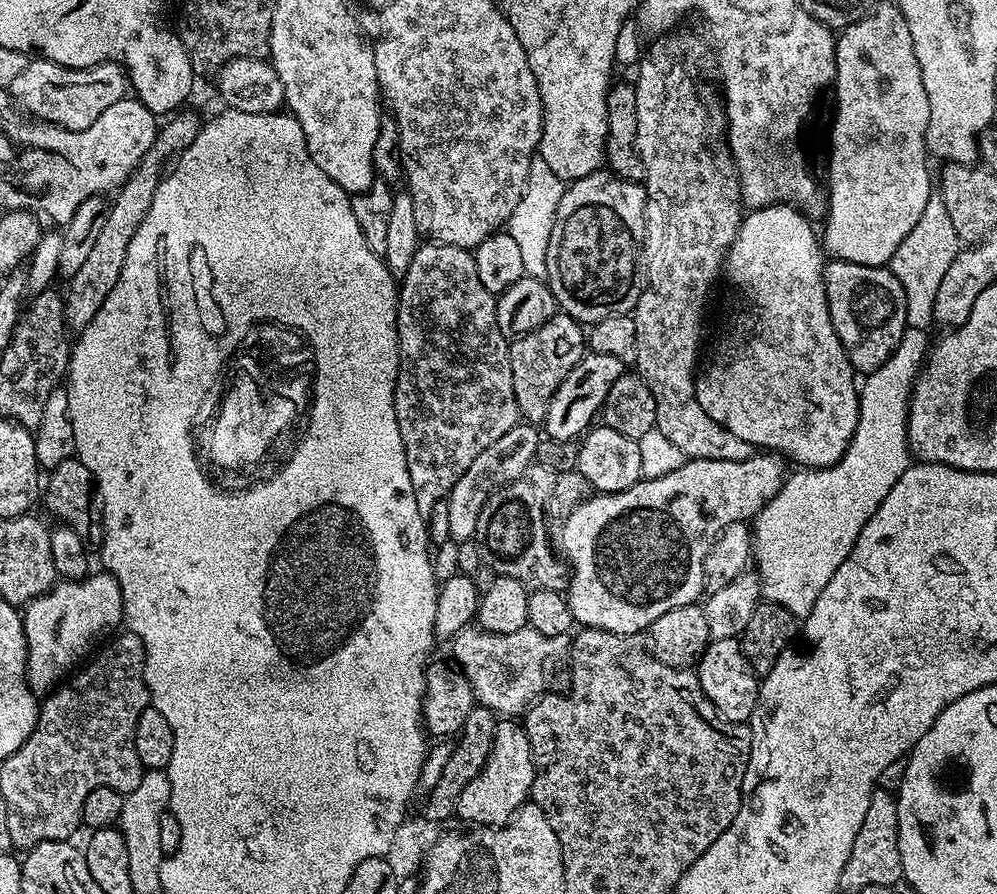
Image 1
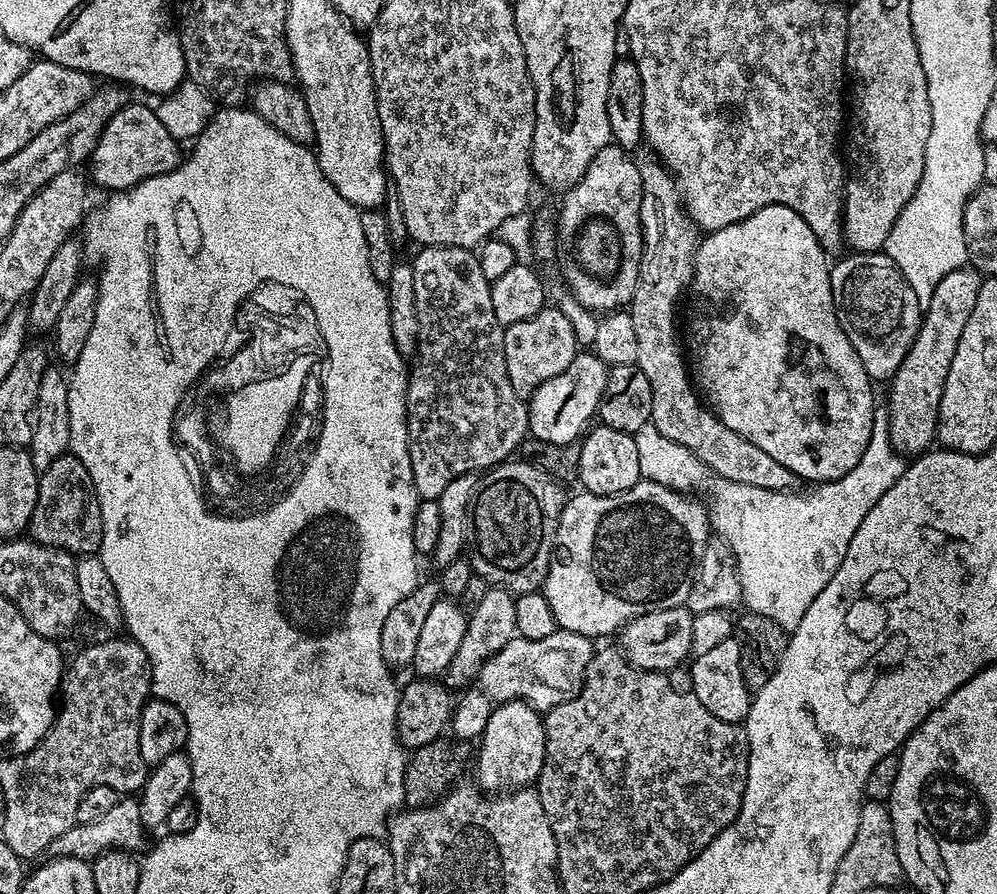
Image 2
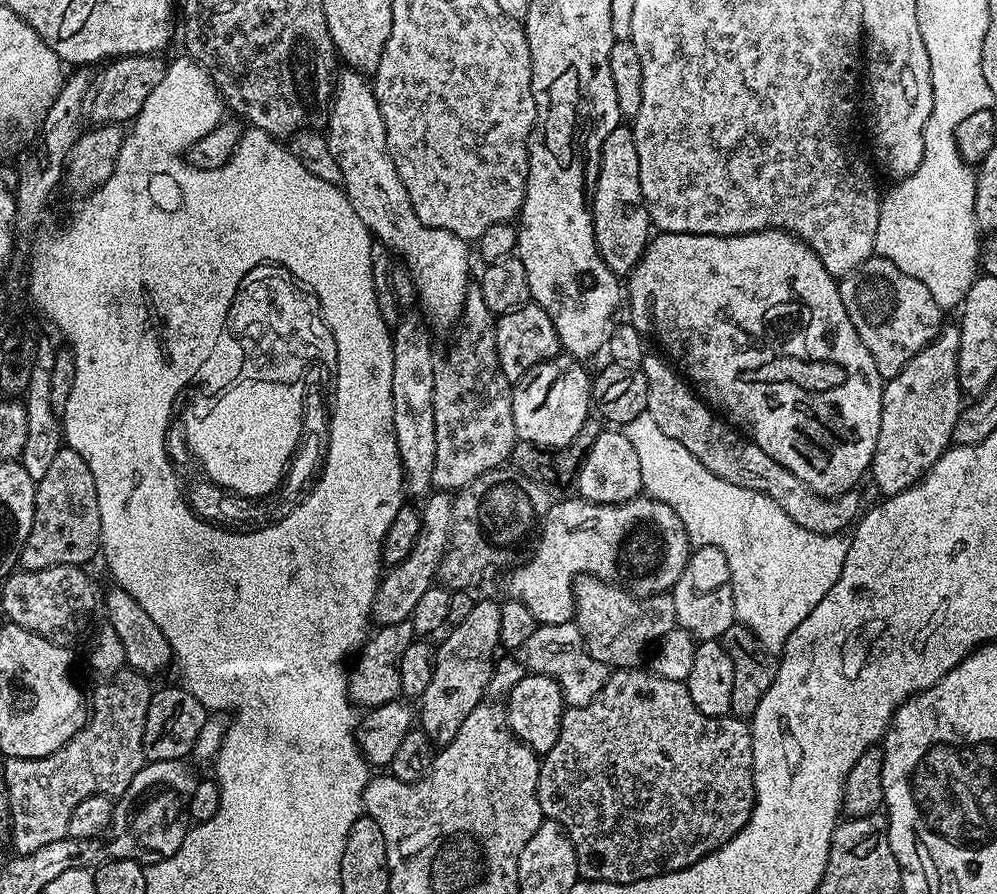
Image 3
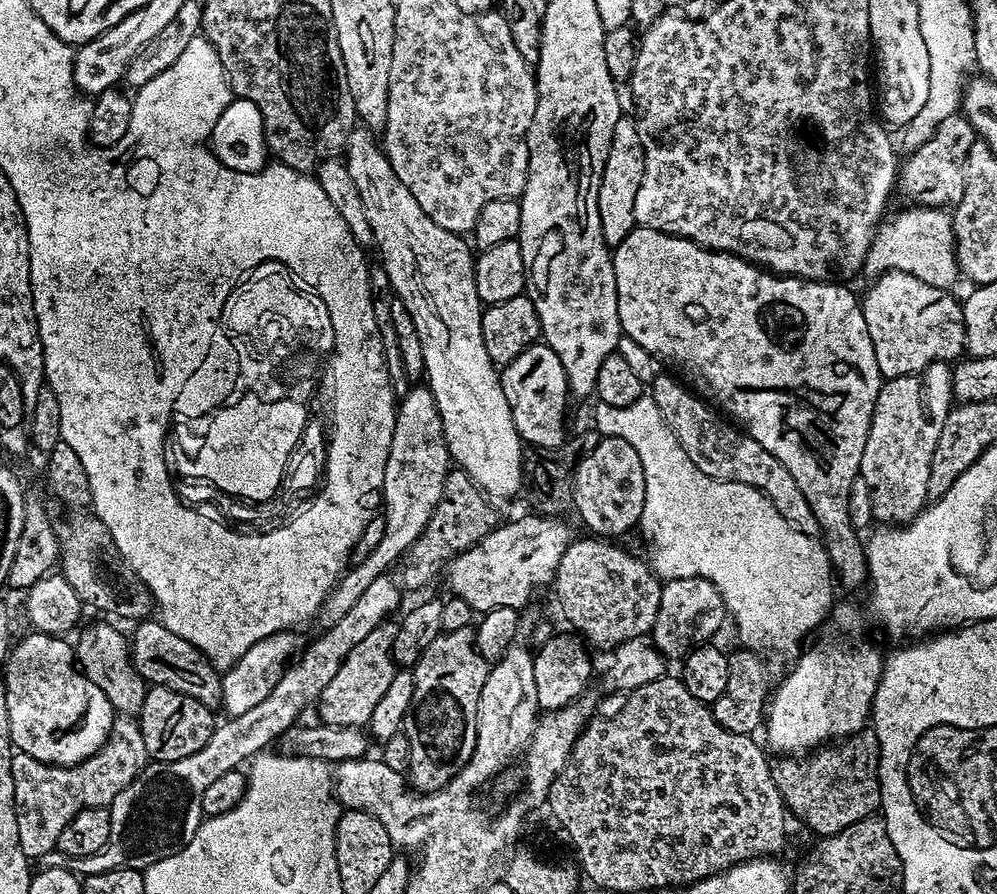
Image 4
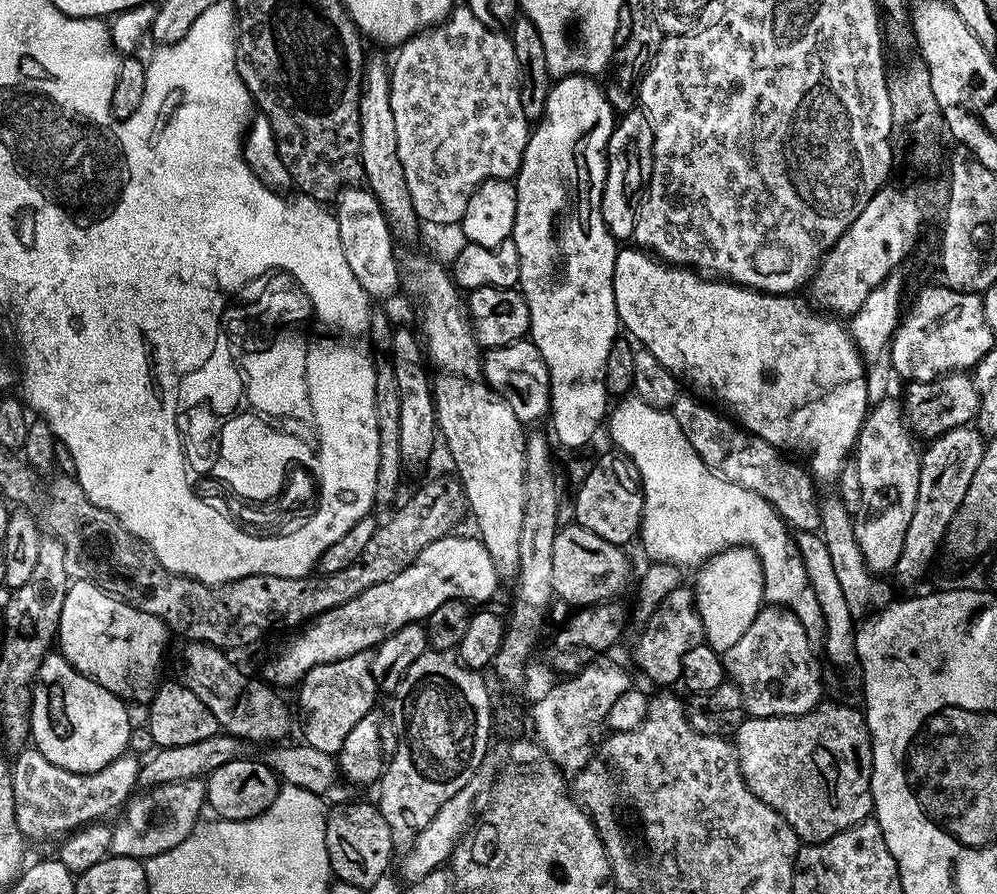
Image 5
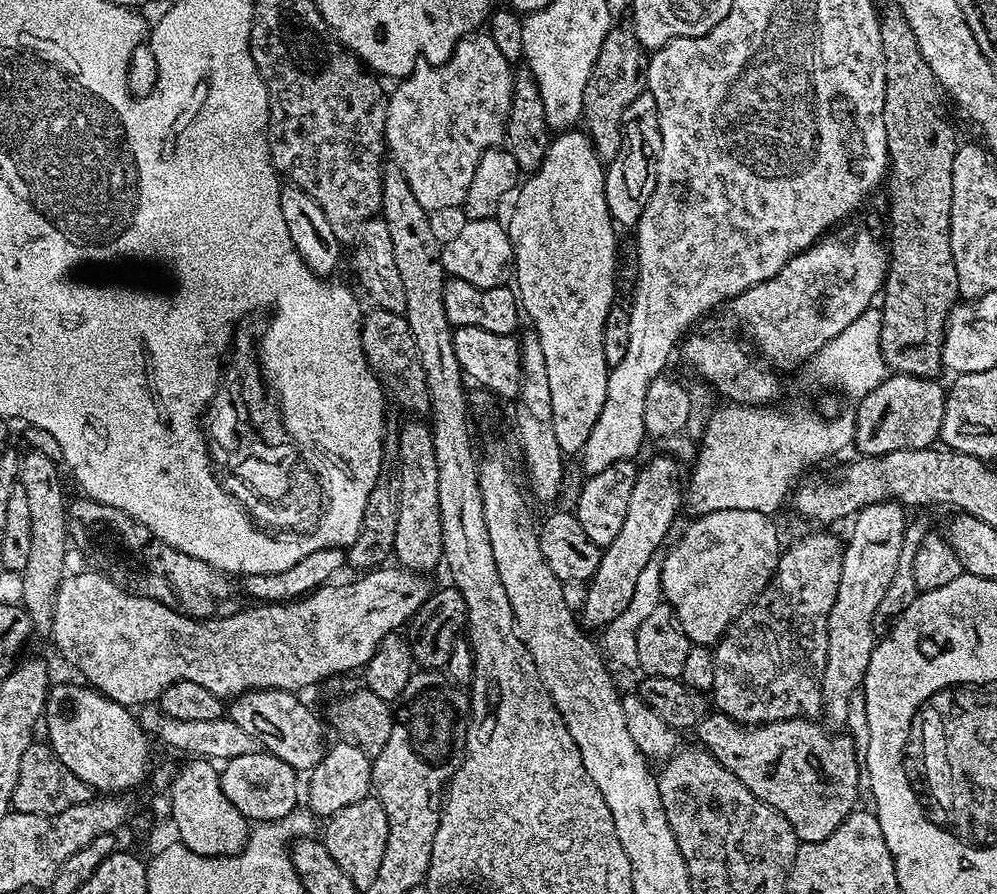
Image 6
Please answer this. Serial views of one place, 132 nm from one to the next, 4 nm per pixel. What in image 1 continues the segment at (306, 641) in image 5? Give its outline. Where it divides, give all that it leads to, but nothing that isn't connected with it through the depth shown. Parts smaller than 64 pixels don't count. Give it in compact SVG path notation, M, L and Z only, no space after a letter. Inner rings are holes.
M767 450L752 455L746 458L745 461L716 461L688 458L685 459L682 466L678 466L678 470L674 470L662 478L654 478L653 480L642 478L634 486L630 486L621 492L592 494L587 498L581 499L571 509L573 512L565 518L564 529L561 530L560 536L558 532L558 544L562 549L563 559L570 569L570 579L566 595L568 605L572 611L573 621L585 628L597 628L598 630L613 632L614 634L640 634L647 630L658 618L662 618L662 614L666 614L666 610L674 610L678 606L697 603L704 592L704 567L706 566L706 554L710 554L710 546L714 546L714 542L723 528L739 520L751 521L766 506L766 502L770 502L770 498L774 498L774 494L778 494L778 490L783 486L786 479L784 464L786 465L785 457Z

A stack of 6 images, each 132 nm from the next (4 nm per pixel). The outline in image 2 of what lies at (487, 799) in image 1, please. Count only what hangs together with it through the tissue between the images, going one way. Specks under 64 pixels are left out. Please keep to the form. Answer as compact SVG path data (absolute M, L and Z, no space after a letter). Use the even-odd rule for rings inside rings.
M506 700L492 709L486 728L478 739L480 757L476 760L475 783L485 794L500 794L505 790L527 788L540 778L546 738L541 713L522 700Z

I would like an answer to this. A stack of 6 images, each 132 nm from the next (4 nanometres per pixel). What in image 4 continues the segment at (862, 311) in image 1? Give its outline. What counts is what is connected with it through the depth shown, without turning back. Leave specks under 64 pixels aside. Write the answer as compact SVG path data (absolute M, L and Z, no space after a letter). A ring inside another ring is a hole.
M881 272L875 277L872 289L862 296L862 307L866 318L866 330L870 334L870 342L874 342L874 358L878 362L878 370L884 380L893 380L899 376L915 376L917 372L925 372L931 364L943 364L956 362L966 352L966 326L964 325L964 305L959 299L952 297L953 293L946 288L935 288L918 278L914 278L909 272Z

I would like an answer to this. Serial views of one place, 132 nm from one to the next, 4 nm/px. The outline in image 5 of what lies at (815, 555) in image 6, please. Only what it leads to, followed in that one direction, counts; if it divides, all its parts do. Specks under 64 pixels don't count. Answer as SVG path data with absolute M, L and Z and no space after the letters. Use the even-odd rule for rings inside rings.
M779 606L761 607L759 614L754 618L754 622L750 622L750 627L748 627L748 629L746 630L746 634L742 634L742 638L738 638L738 642L736 643L736 645L730 646L730 650L726 653L723 653L724 671L730 677L731 683L736 684L738 686L738 690L740 691L740 693L743 694L743 696L744 696L744 710L745 710L745 713L747 713L747 715L749 717L753 717L753 716L800 716L800 715L804 715L807 712L811 711L812 708L815 708L816 705L821 702L821 700L822 700L822 695L820 695L820 660L821 660L821 657L818 655L818 652L817 652L818 657L816 657L816 652L812 648L815 648L813 641L808 639L808 632L805 631L802 624L800 622L798 622L798 618L796 617L796 615L794 613L792 613L791 608L781 608Z

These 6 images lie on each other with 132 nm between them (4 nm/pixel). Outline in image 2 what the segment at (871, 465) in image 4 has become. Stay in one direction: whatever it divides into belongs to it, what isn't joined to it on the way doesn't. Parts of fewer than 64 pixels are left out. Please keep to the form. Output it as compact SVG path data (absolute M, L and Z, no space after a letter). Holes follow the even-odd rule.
M971 266L954 270L938 282L930 297L930 306L923 309L918 334L902 366L898 366L892 376L892 393L886 405L890 442L905 458L915 458L933 447L936 423L940 417L942 386L946 386L946 374L958 350L958 338L962 338L962 330L966 330L966 321L970 319L970 310L974 310L974 302L978 302L981 283L981 273Z

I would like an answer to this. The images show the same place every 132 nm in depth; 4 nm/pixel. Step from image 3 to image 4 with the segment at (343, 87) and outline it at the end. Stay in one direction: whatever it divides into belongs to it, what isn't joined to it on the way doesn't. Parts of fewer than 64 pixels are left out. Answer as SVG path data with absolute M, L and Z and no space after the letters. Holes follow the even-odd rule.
M357 126L348 133L344 152L350 178L354 178L354 186L358 186L366 219L370 221L372 244L380 247L379 263L386 270L388 287L396 298L405 303L421 339L424 371L428 378L426 387L437 404L451 459L455 467L464 471L485 496L493 501L508 500L516 491L521 491L524 483L525 445L514 426L510 402L506 402L506 394L500 385L500 372L490 354L486 354L486 342L482 342L484 308L478 298L478 286L474 286L476 261L473 249L463 235L442 230L442 226L438 226L438 222L434 222L434 218L430 218L426 210L418 206L414 194L410 194L410 190L402 186L398 174L394 174L394 166L390 166L388 155L384 153L377 137L367 128Z

